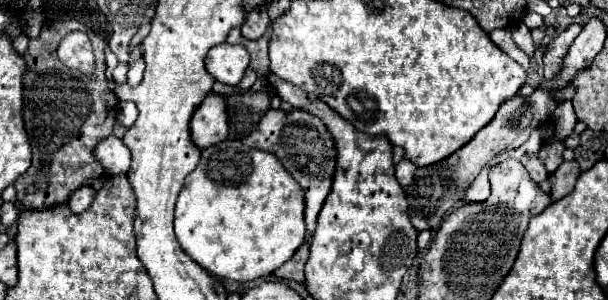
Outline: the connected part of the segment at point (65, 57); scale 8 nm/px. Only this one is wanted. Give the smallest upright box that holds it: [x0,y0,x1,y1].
[58,32,94,74]

